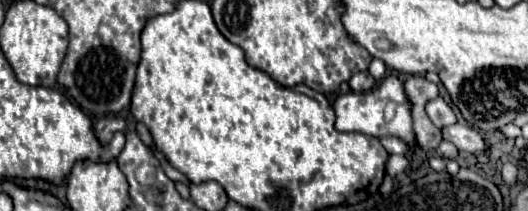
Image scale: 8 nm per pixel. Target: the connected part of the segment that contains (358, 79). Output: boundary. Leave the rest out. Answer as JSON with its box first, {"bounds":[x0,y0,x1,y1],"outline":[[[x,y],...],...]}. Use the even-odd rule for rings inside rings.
{"bounds":[349,72,375,92],"outline":[[[355,72],[349,80],[349,86],[353,92],[367,92],[375,86],[375,78],[369,72]]]}

